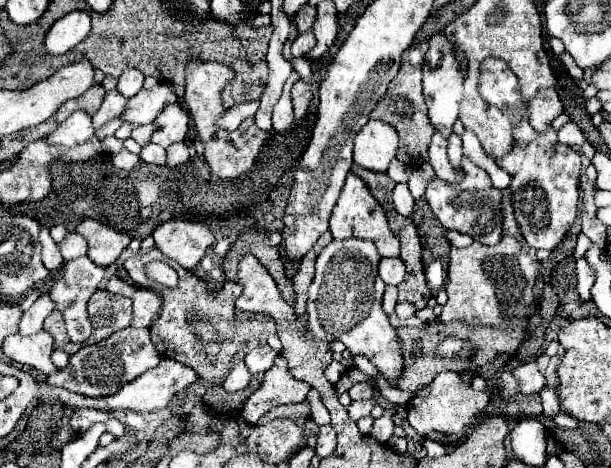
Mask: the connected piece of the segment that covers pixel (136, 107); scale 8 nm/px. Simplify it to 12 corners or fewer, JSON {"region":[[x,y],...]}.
{"region":[[164,82],[142,90],[122,112],[132,126],[150,124],[176,94]]}

